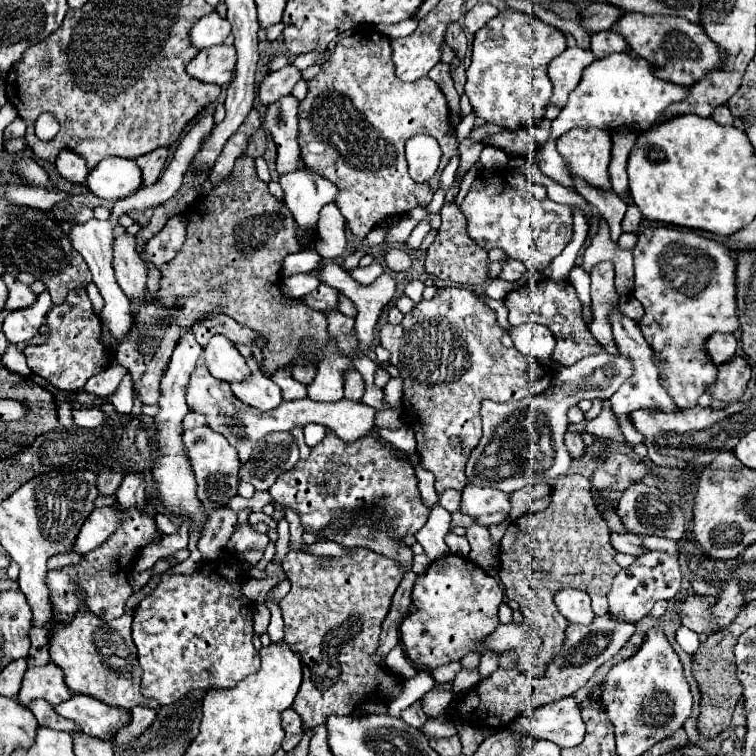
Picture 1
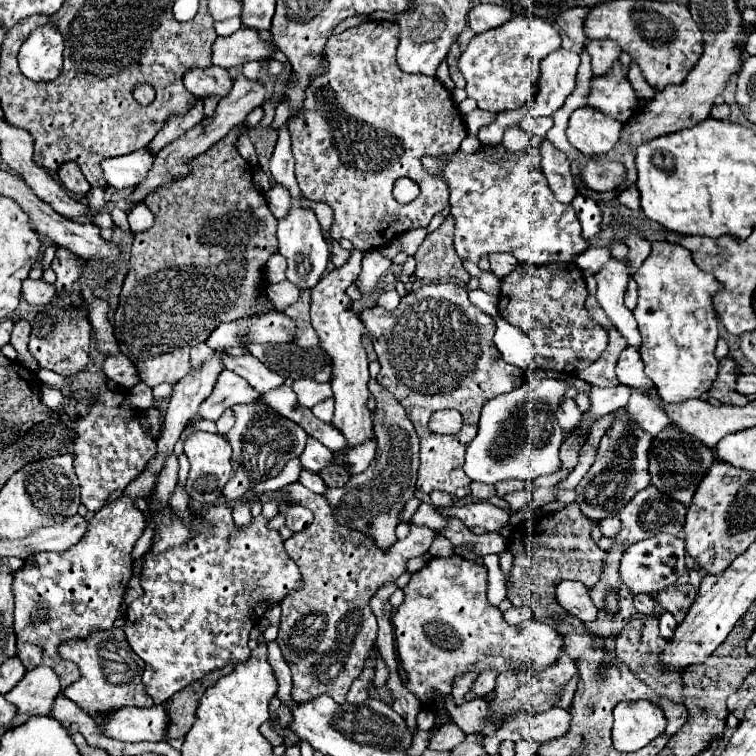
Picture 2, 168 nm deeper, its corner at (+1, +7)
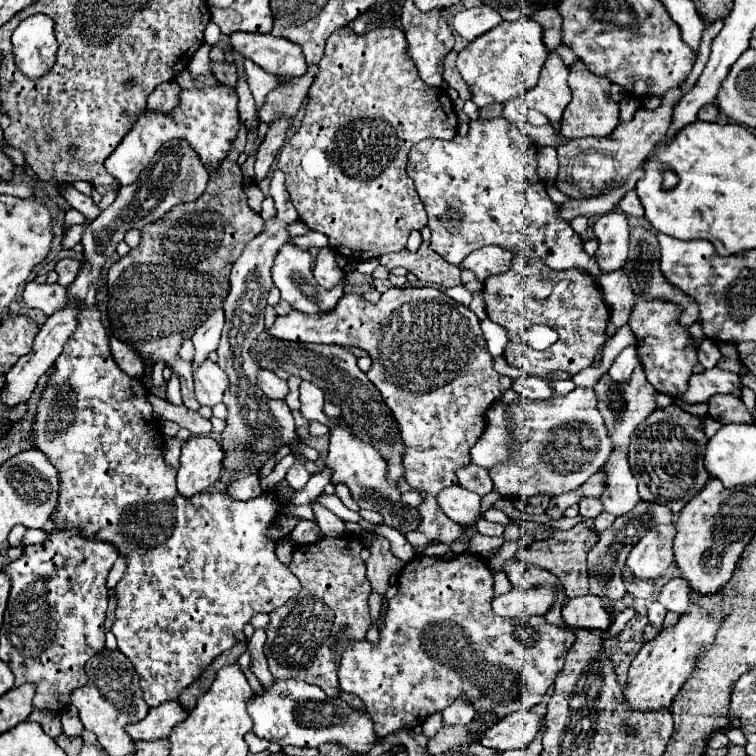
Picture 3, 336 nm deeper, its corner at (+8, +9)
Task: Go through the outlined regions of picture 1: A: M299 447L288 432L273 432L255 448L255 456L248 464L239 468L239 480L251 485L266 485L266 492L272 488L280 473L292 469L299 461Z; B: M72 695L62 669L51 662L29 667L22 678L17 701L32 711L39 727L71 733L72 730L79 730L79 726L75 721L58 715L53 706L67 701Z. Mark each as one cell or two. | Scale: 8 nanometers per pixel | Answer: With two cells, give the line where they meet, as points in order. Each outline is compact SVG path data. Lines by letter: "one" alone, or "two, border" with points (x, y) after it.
A: one
B: two, border (53, 705), (44, 698), (39, 697), (34, 698), (27, 706)

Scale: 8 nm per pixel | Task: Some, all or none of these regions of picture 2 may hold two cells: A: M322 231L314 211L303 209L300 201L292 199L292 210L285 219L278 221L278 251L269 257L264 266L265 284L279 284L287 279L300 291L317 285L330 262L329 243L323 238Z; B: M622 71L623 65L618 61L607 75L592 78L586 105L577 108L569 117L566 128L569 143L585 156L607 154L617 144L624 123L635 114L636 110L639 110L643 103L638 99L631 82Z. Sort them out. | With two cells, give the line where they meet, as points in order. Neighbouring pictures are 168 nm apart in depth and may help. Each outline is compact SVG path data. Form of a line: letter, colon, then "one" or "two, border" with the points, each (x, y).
A: two, border (278, 251), (286, 262), (286, 278)
B: two, border (586, 105), (592, 105), (597, 110), (623, 123)

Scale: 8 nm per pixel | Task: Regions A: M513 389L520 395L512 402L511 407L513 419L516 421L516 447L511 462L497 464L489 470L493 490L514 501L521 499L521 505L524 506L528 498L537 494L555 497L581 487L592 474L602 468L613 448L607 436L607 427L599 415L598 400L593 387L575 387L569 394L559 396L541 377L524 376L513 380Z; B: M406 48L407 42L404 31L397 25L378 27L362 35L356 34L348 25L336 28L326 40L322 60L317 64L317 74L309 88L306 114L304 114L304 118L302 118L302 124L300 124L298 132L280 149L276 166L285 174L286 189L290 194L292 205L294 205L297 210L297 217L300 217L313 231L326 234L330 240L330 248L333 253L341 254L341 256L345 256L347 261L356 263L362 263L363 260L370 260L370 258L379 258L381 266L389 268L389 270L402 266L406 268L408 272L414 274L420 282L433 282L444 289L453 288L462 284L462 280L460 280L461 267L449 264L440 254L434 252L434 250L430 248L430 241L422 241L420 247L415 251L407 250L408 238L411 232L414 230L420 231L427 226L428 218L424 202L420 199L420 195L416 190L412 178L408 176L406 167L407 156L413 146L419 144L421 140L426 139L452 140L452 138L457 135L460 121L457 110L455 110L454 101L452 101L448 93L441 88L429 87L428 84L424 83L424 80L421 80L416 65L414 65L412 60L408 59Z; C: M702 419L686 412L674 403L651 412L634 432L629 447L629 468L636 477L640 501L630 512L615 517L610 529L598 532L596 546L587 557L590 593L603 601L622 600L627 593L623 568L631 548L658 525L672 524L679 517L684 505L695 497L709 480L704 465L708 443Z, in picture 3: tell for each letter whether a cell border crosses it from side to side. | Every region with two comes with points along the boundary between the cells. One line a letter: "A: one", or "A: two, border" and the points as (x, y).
A: two, border (554, 392), (550, 398), (545, 400), (532, 401), (522, 396), (520, 397)
B: two, border (406, 248), (404, 247), (396, 252), (384, 253), (378, 257)
C: two, border (641, 500), (646, 499), (662, 503), (676, 517)

